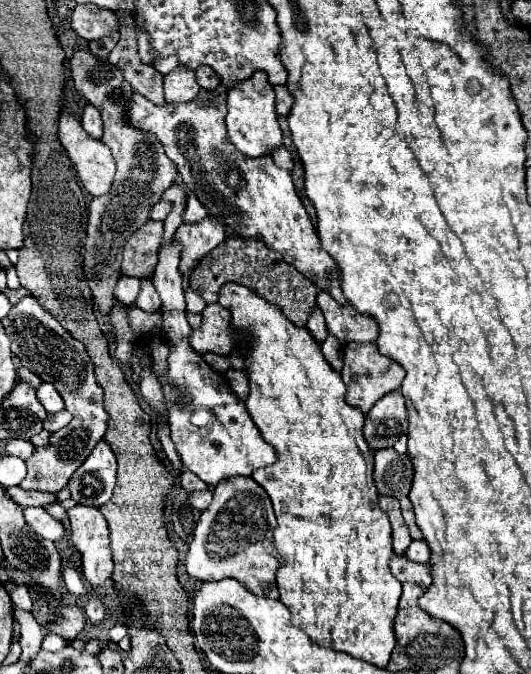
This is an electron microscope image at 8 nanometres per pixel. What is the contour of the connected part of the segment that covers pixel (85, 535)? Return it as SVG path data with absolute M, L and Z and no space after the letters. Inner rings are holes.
M76 505L68 509L74 547L82 555L82 575L90 589L98 589L112 575L110 531L98 507Z

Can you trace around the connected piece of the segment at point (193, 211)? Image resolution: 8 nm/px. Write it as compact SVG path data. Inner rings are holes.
M192 192L188 194L186 211L183 215L184 223L194 223L208 216L207 209L200 203L196 195Z

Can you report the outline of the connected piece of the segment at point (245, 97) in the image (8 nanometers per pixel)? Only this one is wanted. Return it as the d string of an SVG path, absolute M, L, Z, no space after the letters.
M258 71L242 85L228 91L228 115L226 115L228 139L248 157L260 157L272 153L282 145L282 131L274 111L274 87L268 83L266 73Z

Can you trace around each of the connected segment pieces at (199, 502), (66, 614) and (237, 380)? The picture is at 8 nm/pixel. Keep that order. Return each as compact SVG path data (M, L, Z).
M206 489L206 491L196 491L196 493L190 495L190 503L192 503L196 509L200 509L200 511L204 511L204 509L210 505L210 501L212 501L212 491L210 491L210 489Z
M64 605L64 607L56 607L56 611L58 611L58 615L54 617L52 633L60 635L66 641L76 639L86 625L86 617L84 617L82 609L78 609L76 605Z
M228 369L226 371L226 377L232 381L232 391L236 393L236 397L240 401L246 401L246 393L248 393L248 385L246 385L246 375L242 371L234 371L234 369Z

